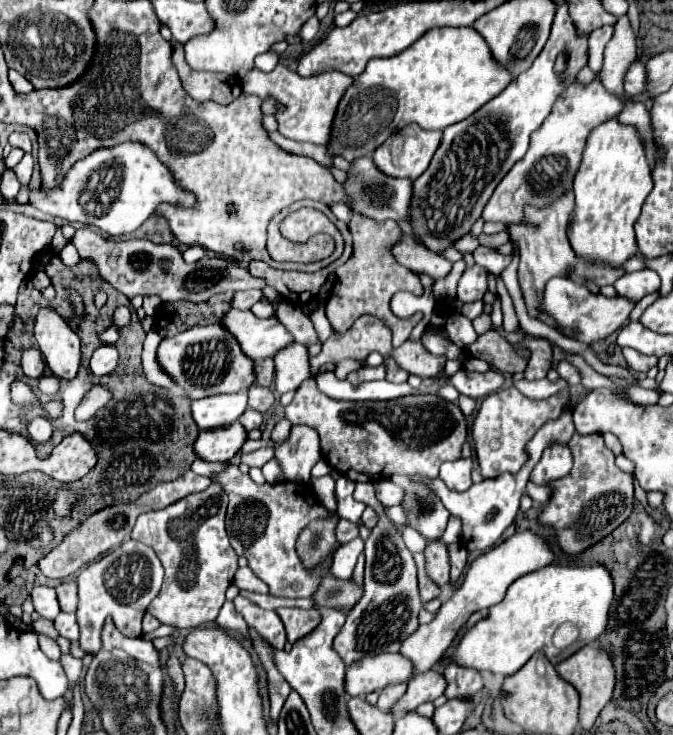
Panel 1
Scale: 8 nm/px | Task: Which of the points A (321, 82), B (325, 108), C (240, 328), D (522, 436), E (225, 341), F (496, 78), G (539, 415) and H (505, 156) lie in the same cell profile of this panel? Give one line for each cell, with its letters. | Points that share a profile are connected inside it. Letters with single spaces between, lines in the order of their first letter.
A B
C
D G
E
F
H

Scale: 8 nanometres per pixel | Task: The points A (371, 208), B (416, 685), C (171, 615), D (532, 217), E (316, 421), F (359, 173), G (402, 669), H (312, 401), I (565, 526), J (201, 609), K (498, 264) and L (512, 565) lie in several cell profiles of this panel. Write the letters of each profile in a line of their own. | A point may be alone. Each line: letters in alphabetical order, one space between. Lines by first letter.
A F
B
C J
D
E H
G
I
K
L

